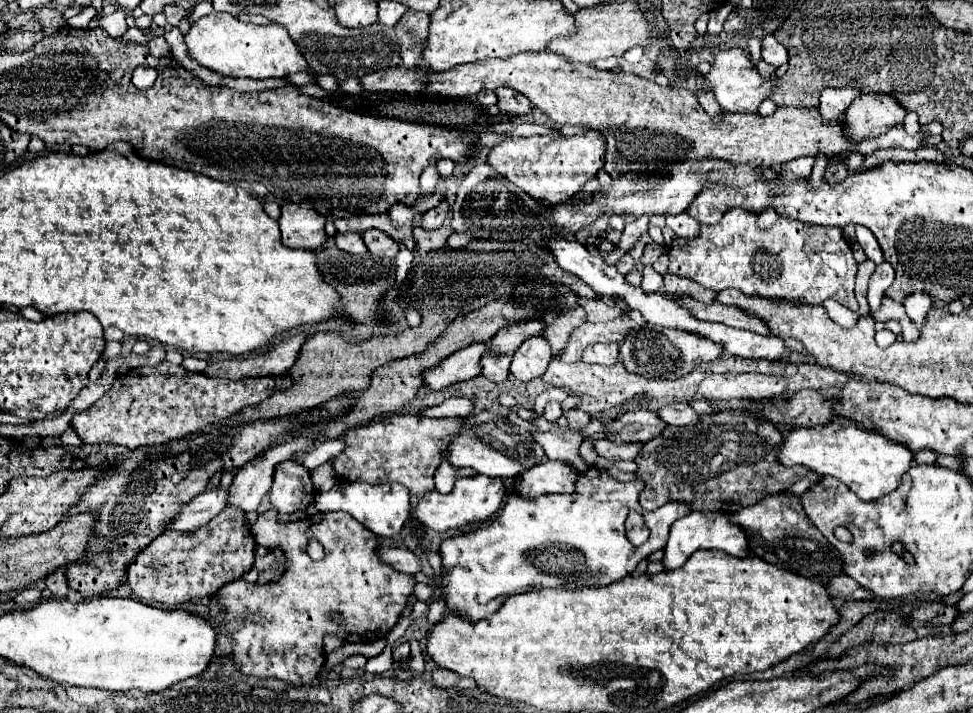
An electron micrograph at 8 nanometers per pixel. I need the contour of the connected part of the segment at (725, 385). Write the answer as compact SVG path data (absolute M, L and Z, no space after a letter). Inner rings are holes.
M725 373L709 375L697 385L697 395L707 401L727 401L727 399L777 399L785 391L785 379L761 373Z

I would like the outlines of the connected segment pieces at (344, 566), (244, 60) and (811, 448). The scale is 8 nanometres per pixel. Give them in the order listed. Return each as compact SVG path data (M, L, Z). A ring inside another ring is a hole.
M271 509L259 515L257 523L251 527L251 533L259 545L281 549L285 553L287 569L283 577L267 585L239 579L223 585L209 601L209 619L221 633L231 633L233 661L243 675L259 679L273 677L297 687L313 685L326 662L323 637L327 633L335 633L349 643L369 643L385 637L401 617L401 611L407 605L407 597L415 587L411 575L397 573L395 569L389 569L389 565L381 565L381 561L377 561L377 537L371 535L359 521L353 521L349 513L315 513L301 521L281 523L275 521L275 511ZM303 539L317 539L325 549L325 559L315 563L303 549ZM335 613L341 615L341 621L335 621Z
M213 11L211 15L205 15L191 25L185 43L189 47L189 53L201 65L229 77L267 79L267 77L285 77L309 69L305 57L301 55L295 41L289 37L287 29L277 23L257 27L251 23L243 23L233 15Z
M829 423L823 427L795 427L785 433L777 461L785 467L801 465L817 475L835 477L863 501L875 501L897 487L905 469L911 467L913 453L879 433L867 433L855 425Z

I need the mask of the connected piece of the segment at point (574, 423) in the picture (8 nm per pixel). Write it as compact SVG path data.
M567 409L567 411L563 411L563 415L567 417L571 429L583 429L591 421L589 415L585 411L581 411L581 409Z

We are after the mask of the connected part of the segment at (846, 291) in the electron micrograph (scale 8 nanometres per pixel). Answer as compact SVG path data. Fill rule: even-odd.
M733 207L729 209L717 225L703 225L701 237L697 239L677 239L677 275L689 277L703 287L723 291L735 287L745 295L765 297L765 299L803 299L809 305L821 305L825 299L835 299L851 311L857 311L857 299L853 295L857 273L857 261L853 259L851 244L843 236L839 227L809 225L801 221L779 219L771 229L757 227L757 215Z

